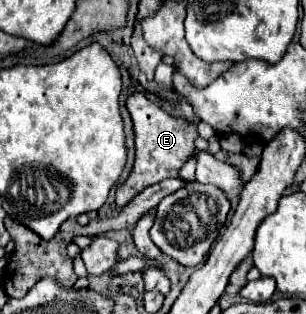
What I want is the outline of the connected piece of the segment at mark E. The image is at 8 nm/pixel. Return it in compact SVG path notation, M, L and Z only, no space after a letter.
M134 92L128 98L126 106L128 106L128 112L130 112L132 120L134 120L134 132L136 132L136 162L134 162L134 168L132 168L132 174L128 176L128 180L116 190L116 206L120 210L136 194L140 194L140 190L148 188L150 184L156 184L156 182L162 182L166 178L178 176L178 172L184 166L184 162L196 150L194 140L198 138L196 124L188 124L188 122L182 122L178 118L168 116L154 102L150 102L144 96L144 92Z

